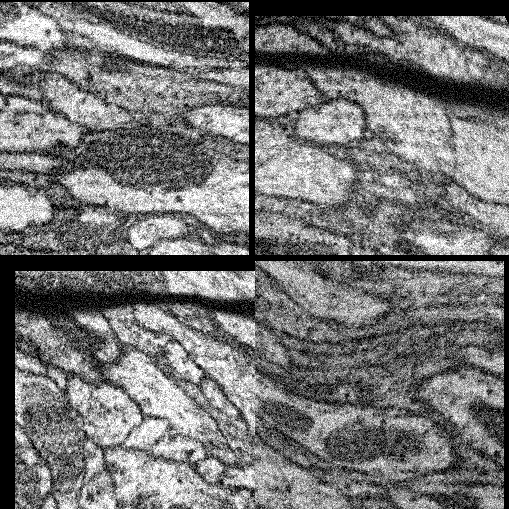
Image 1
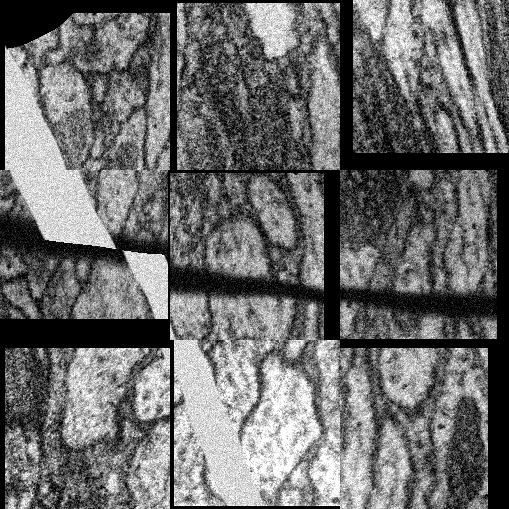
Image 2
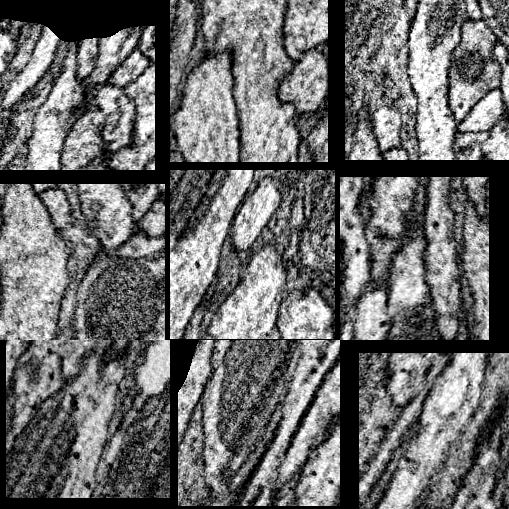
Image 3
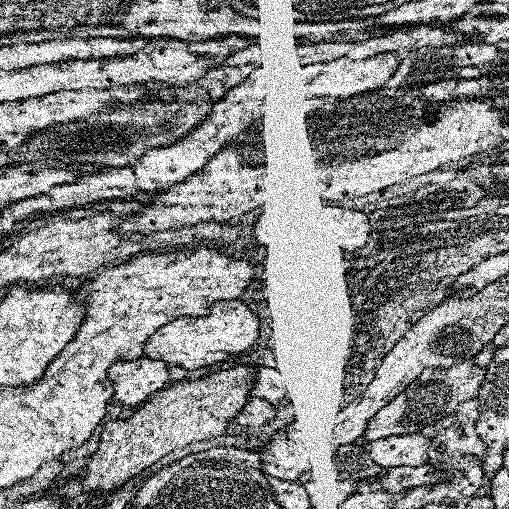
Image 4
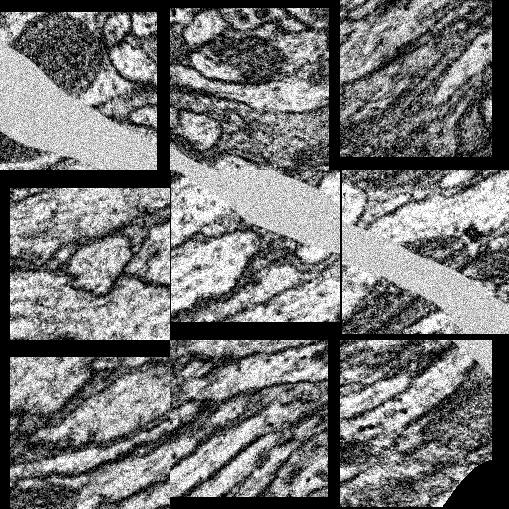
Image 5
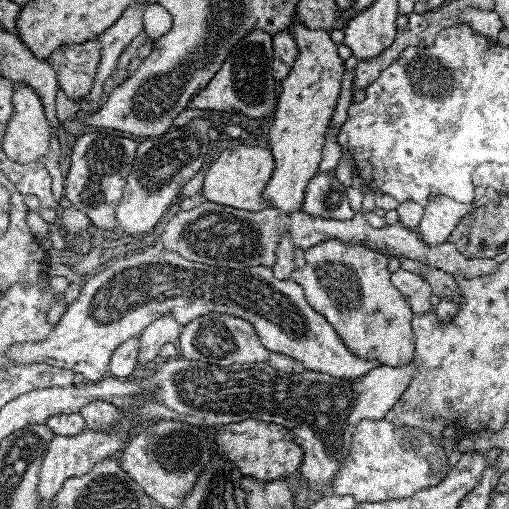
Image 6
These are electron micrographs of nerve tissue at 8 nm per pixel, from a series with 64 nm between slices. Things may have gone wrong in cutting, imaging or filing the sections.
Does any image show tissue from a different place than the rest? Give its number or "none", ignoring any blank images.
6

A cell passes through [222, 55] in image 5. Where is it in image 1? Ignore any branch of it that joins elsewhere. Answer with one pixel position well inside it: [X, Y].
[109, 416]

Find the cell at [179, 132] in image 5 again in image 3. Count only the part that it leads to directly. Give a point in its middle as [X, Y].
[388, 120]

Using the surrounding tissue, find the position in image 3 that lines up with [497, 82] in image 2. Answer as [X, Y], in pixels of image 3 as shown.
[270, 414]

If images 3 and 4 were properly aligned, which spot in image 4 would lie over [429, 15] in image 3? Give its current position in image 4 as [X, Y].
[443, 327]

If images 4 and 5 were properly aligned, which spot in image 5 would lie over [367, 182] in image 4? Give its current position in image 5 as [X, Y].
[388, 226]

